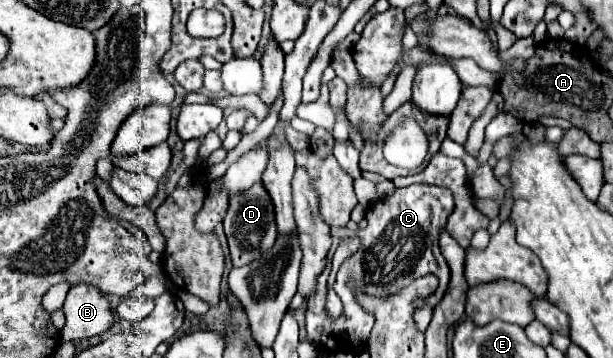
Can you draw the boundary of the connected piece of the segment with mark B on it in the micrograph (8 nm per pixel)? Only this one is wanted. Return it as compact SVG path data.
M89 284L71 286L63 304L65 328L61 332L63 340L81 340L97 336L111 328L113 316L107 298Z

